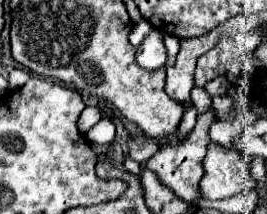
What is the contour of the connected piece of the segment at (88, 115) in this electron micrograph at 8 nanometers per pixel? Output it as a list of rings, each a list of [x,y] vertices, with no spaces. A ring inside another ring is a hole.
[[[87,106],[83,112],[81,112],[81,116],[79,116],[79,120],[77,120],[77,126],[79,126],[79,130],[81,132],[87,132],[93,124],[97,124],[99,122],[99,110],[95,108],[95,106]]]

